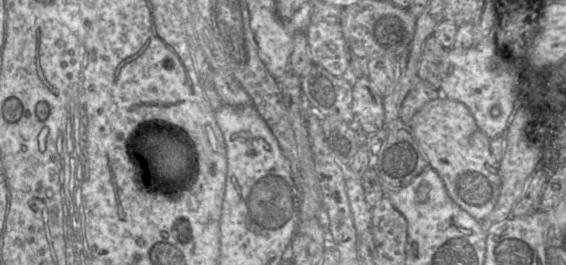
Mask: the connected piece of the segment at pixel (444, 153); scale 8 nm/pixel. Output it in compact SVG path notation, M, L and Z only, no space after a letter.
M440 96L423 106L409 125L413 136L426 156L429 166L442 179L452 201L478 221L494 209L500 193L499 163L490 152L490 139L479 129L469 109L461 102Z

